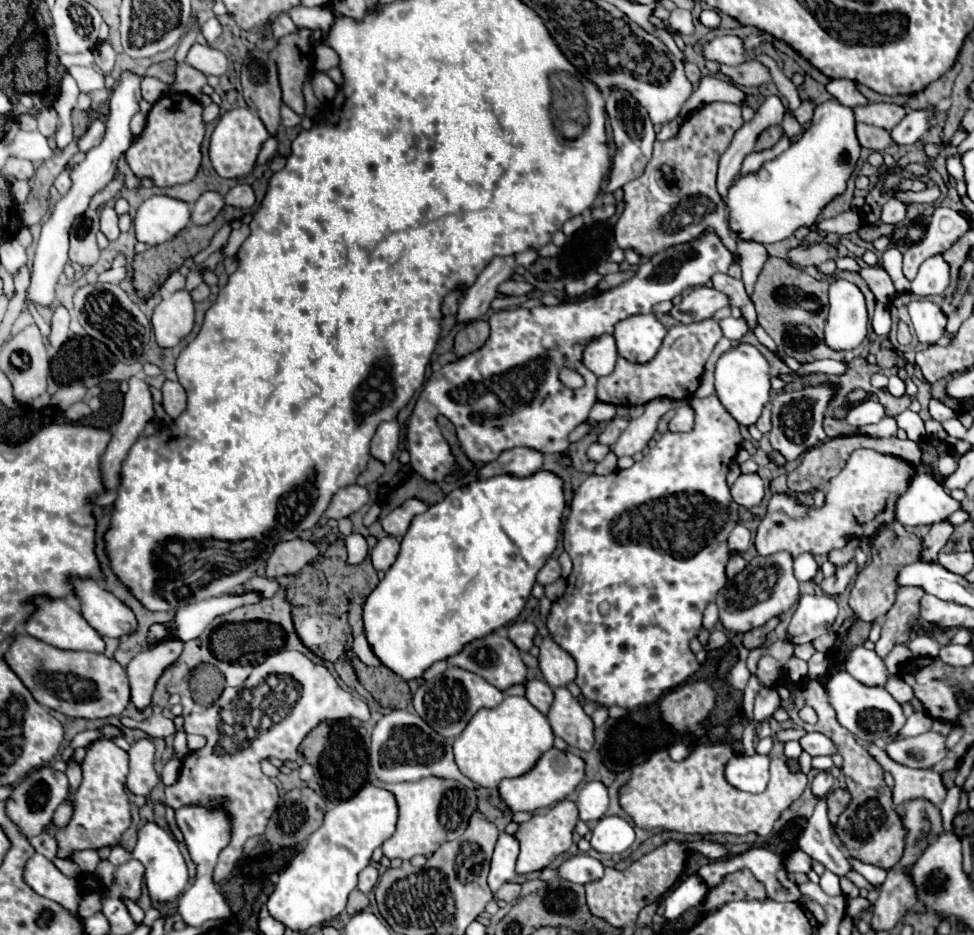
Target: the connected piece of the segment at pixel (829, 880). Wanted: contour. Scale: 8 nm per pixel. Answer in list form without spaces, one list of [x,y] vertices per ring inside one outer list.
[[[828,870],[820,876],[820,888],[822,888],[826,894],[830,894],[830,896],[842,894],[842,890],[840,890],[840,878],[838,878],[836,874],[828,872]]]

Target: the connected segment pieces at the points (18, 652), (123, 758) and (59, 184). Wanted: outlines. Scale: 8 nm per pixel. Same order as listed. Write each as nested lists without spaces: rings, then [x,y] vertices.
[[[14,634],[14,642],[4,654],[4,662],[32,692],[34,700],[66,716],[108,718],[120,716],[130,702],[126,670],[112,658],[96,652],[68,652],[36,640],[28,634]]]
[[[96,740],[86,748],[82,764],[82,784],[70,790],[68,800],[72,802],[72,816],[68,826],[58,828],[52,822],[44,826],[44,832],[58,842],[56,856],[72,858],[80,850],[100,850],[104,846],[114,846],[120,842],[122,834],[132,824],[130,800],[126,792],[128,776],[128,754],[110,740]]]
[[[62,170],[54,182],[54,188],[60,192],[60,194],[66,194],[68,188],[72,186],[72,178],[70,178],[70,170]]]

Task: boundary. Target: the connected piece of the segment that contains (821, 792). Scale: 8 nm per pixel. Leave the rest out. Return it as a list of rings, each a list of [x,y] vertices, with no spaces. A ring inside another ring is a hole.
[[[818,772],[816,778],[812,780],[812,786],[810,786],[814,798],[826,796],[830,792],[830,788],[832,788],[832,782],[834,782],[834,778],[832,778],[830,772]]]

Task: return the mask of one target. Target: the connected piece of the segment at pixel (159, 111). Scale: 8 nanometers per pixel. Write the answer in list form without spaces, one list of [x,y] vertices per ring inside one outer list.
[[[168,94],[152,106],[146,128],[142,136],[136,138],[136,144],[128,148],[126,160],[136,176],[150,176],[156,186],[168,188],[186,184],[196,176],[200,168],[200,144],[204,138],[204,130],[206,126],[202,122],[202,106],[184,94]]]

